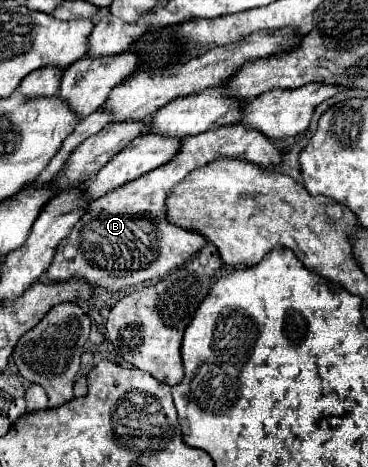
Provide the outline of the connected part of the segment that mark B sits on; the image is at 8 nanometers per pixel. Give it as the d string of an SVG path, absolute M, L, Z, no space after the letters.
M240 123L186 137L182 141L182 149L172 161L92 201L90 211L74 225L66 239L66 243L78 247L76 257L68 261L62 255L62 247L56 249L56 255L46 271L48 279L56 283L70 277L82 277L102 289L130 289L150 279L160 279L174 267L182 265L206 243L206 239L200 233L180 229L178 225L166 221L166 195L172 185L182 181L190 171L214 161L216 157L248 159L268 169L280 165L282 151L260 131L248 129Z

